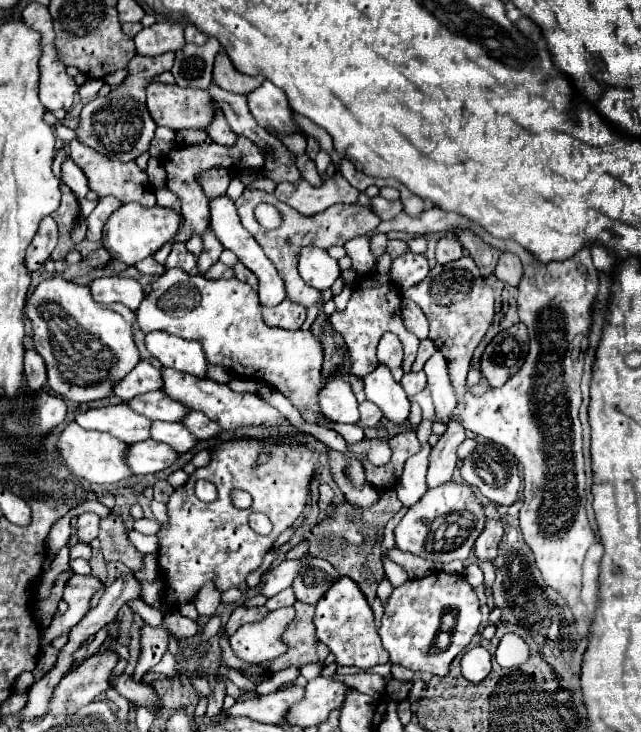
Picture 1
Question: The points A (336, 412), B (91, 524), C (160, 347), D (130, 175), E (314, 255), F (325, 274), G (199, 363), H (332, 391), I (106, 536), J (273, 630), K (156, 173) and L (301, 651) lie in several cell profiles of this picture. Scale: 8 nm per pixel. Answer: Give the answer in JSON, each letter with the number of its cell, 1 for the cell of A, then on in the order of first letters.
{"A":1,"B":2,"C":3,"D":4,"E":5,"F":5,"G":3,"H":1,"I":6,"J":7,"K":8,"L":9}

